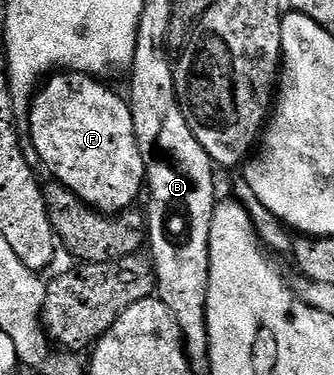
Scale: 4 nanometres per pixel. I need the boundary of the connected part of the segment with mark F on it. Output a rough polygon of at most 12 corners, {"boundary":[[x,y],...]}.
{"boundary":[[55,72],[29,102],[57,184],[113,215],[141,193],[127,98]]}

